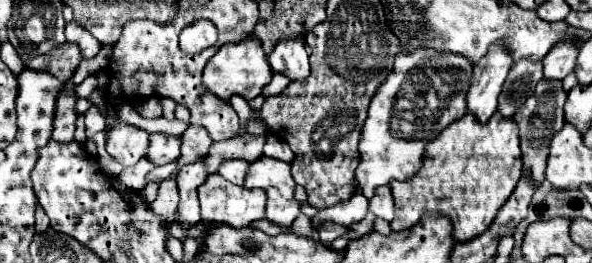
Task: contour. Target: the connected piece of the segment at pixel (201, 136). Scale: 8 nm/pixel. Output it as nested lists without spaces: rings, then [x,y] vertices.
[[[193,124],[183,132],[181,138],[183,138],[181,164],[195,162],[197,158],[207,156],[209,146],[211,146],[211,142],[213,142],[213,140],[207,136],[207,130],[205,130],[205,128],[197,128],[197,126],[193,126]]]

